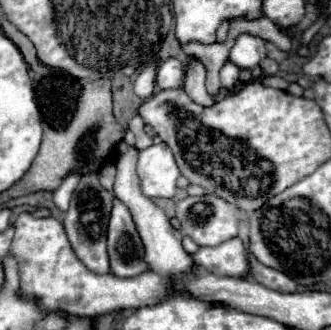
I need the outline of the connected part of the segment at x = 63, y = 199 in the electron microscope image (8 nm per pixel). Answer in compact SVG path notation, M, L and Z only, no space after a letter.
M69 173L69 175L63 179L63 183L53 191L53 201L55 201L55 205L57 205L61 211L65 211L65 209L69 207L71 195L73 195L73 191L75 191L79 179L81 179L79 173Z

